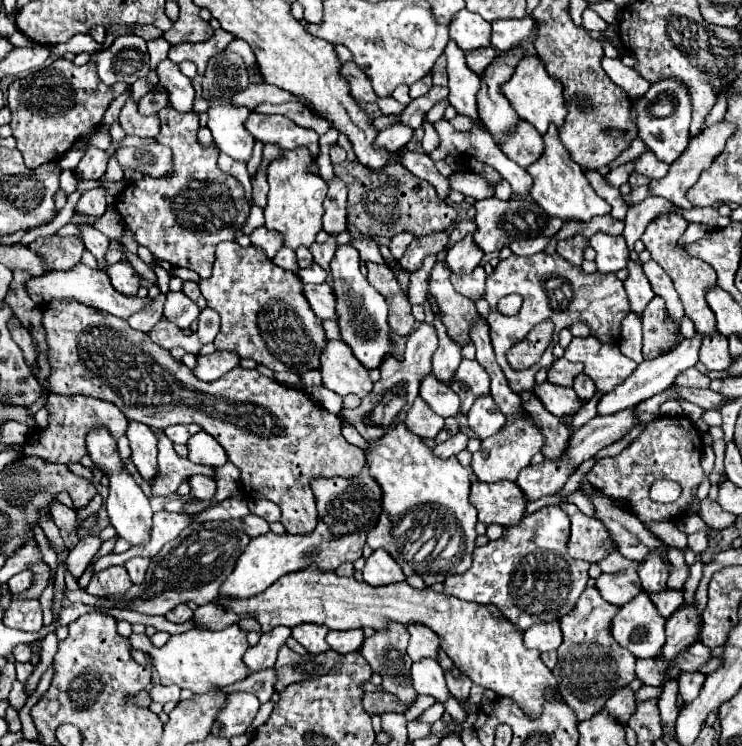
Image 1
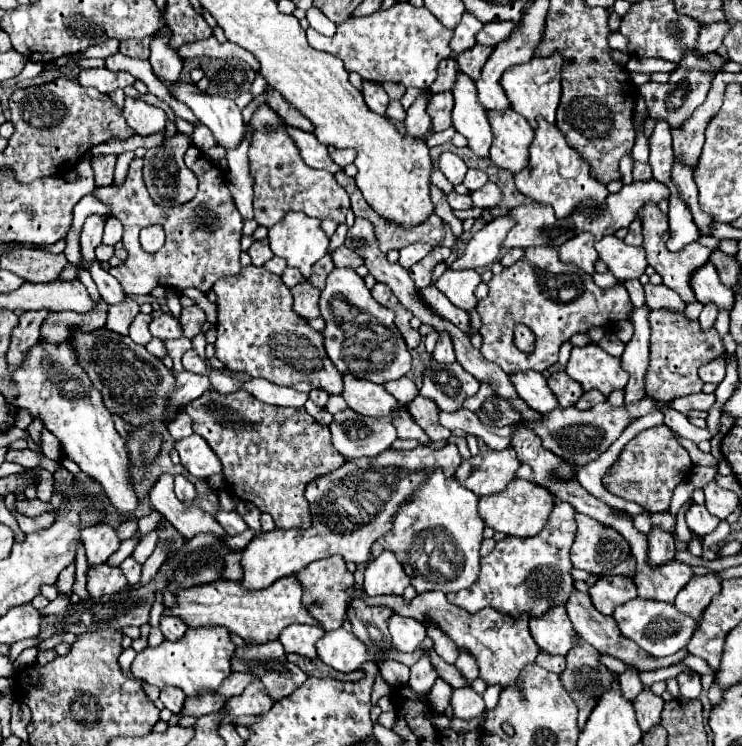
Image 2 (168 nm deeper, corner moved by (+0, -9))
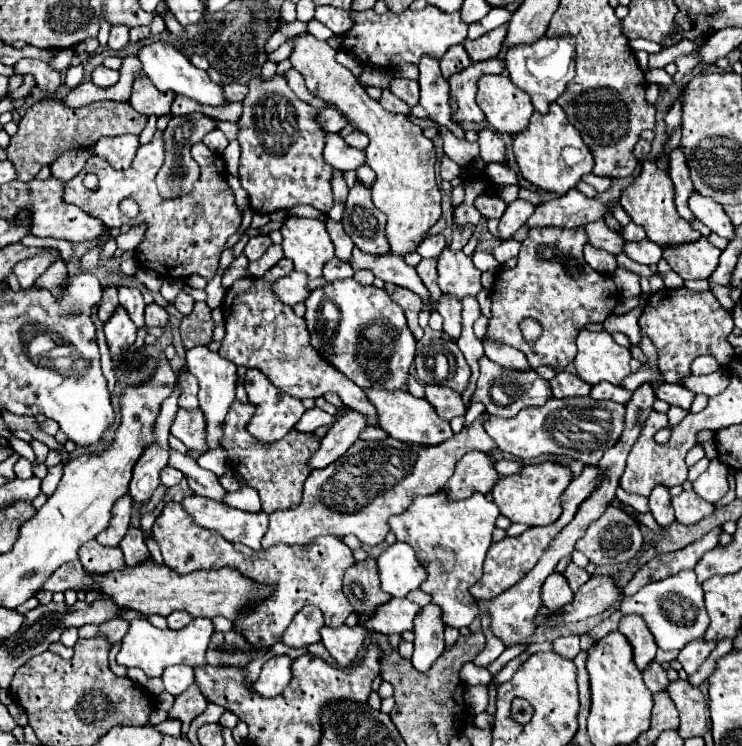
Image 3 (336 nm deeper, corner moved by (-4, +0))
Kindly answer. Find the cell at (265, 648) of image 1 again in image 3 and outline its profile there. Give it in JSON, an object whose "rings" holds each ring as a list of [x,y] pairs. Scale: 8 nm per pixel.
{"rings":[[[197,684],[189,686],[183,694],[175,698],[173,708],[169,710],[169,720],[181,720],[183,724],[189,724],[195,716],[199,716],[207,708],[207,700],[199,692]]]}

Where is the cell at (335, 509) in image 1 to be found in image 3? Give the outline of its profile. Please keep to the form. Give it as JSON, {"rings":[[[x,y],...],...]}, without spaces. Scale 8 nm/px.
{"rings":[[[485,414],[439,446],[421,446],[399,442],[391,436],[385,440],[357,440],[345,456],[329,468],[313,470],[303,486],[301,504],[289,510],[277,510],[269,516],[269,528],[263,536],[263,548],[275,544],[307,544],[317,536],[355,534],[363,544],[375,546],[389,532],[389,518],[401,514],[413,496],[431,496],[439,492],[453,474],[455,464],[471,450],[495,454],[497,444],[483,428]]]}

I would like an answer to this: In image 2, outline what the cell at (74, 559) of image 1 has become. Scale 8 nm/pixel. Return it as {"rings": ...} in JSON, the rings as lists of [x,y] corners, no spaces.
{"rings":[[[93,525],[81,529],[81,541],[87,551],[87,563],[89,565],[101,565],[109,559],[111,553],[119,549],[119,539],[109,525]]]}

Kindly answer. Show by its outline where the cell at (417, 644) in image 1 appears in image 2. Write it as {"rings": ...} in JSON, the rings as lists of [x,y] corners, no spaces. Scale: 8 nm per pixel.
{"rings":[[[393,615],[389,619],[389,631],[393,637],[393,645],[403,653],[417,651],[423,639],[427,637],[425,627],[417,619],[399,617],[399,615]]]}

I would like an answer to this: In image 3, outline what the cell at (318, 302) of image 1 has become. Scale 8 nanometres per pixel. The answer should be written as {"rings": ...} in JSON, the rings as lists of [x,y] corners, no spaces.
{"rings":[[[291,272],[285,278],[279,278],[277,282],[273,282],[273,292],[277,294],[277,298],[281,298],[281,302],[289,306],[303,302],[309,296],[307,276],[301,272]]]}

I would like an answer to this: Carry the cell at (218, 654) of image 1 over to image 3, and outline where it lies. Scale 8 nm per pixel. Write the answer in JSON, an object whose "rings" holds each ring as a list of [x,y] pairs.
{"rings":[[[133,618],[129,622],[129,630],[121,640],[121,650],[117,654],[117,664],[123,664],[127,668],[135,666],[141,668],[147,676],[161,676],[163,670],[171,664],[189,664],[189,666],[199,666],[205,664],[205,650],[211,642],[213,634],[213,624],[209,618],[195,618],[189,622],[189,626],[181,630],[159,630],[153,624],[147,622],[147,618]]]}

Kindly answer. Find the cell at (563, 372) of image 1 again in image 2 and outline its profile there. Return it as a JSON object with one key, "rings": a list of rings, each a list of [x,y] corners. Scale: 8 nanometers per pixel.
{"rings":[[[555,371],[549,379],[547,379],[551,391],[555,393],[557,401],[561,407],[571,407],[577,403],[577,399],[583,393],[583,387],[575,381],[569,379],[569,375],[565,375],[565,371]]]}

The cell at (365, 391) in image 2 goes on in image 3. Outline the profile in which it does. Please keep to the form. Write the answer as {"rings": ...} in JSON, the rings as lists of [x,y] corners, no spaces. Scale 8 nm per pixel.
{"rings":[[[369,388],[365,390],[367,398],[373,402],[373,406],[377,408],[379,414],[379,426],[393,436],[395,440],[401,442],[411,442],[411,444],[425,444],[425,446],[435,446],[441,444],[445,440],[449,440],[453,436],[453,430],[449,426],[449,422],[445,422],[443,418],[437,416],[437,412],[433,410],[433,406],[429,406],[429,402],[419,400],[415,396],[411,396],[409,392],[403,390],[395,390],[395,392],[387,392],[387,390],[375,390]]]}

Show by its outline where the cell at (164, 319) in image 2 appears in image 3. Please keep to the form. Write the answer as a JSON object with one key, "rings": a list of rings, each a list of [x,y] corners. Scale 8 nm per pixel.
{"rings":[[[153,302],[153,304],[145,306],[145,322],[147,322],[147,326],[161,326],[163,328],[169,324],[169,314],[163,306]]]}

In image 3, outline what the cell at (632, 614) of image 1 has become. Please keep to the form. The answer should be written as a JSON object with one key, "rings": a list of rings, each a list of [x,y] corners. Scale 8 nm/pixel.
{"rings":[[[679,570],[677,574],[657,580],[641,588],[635,596],[625,596],[619,610],[623,614],[639,614],[645,618],[655,642],[663,650],[681,650],[687,642],[703,638],[709,618],[703,604],[703,588],[697,582],[695,570]]]}

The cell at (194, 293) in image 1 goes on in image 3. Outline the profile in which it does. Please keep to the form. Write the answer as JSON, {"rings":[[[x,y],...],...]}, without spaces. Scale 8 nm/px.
{"rings":[[[195,302],[193,312],[183,316],[181,338],[183,338],[185,350],[193,346],[207,346],[213,340],[211,308],[205,302]]]}

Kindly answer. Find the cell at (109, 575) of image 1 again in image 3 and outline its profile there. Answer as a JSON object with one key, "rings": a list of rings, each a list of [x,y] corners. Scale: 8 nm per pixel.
{"rings":[[[97,540],[81,546],[77,556],[79,556],[79,562],[83,564],[83,568],[87,572],[105,574],[111,570],[123,570],[125,568],[121,548],[107,548],[107,546],[101,546]]]}

